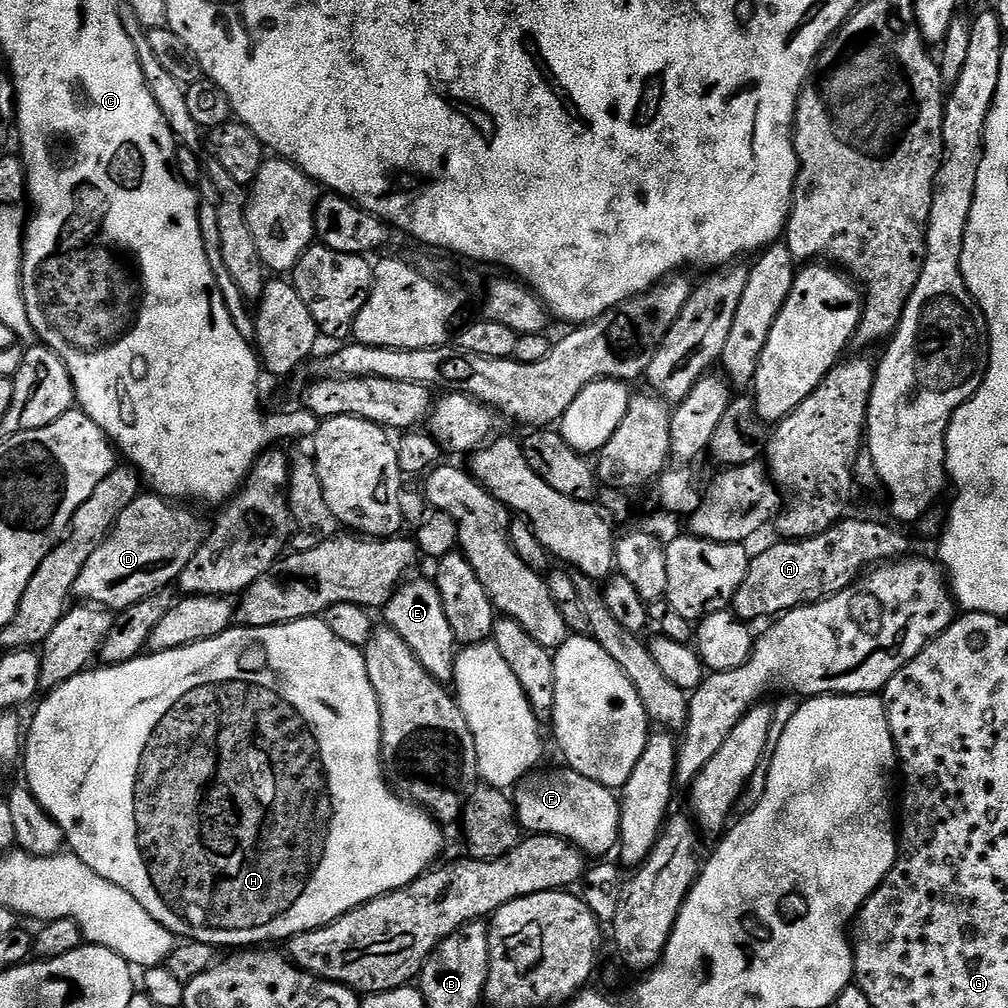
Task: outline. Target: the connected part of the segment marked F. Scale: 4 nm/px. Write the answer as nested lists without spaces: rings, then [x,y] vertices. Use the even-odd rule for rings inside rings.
[[[569,768],[548,774],[529,774],[512,792],[517,823],[533,835],[558,836],[570,841],[587,857],[604,858],[620,841],[620,802],[613,789]]]

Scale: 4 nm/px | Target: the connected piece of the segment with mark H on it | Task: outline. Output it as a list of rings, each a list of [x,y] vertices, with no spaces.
[[[327,619],[295,620],[289,624],[266,626],[265,628],[233,626],[218,638],[203,640],[185,648],[141,654],[135,660],[125,664],[96,666],[91,670],[79,672],[77,676],[70,678],[62,686],[51,689],[45,696],[48,697],[44,701],[41,699],[35,705],[36,713],[32,716],[32,725],[29,728],[27,725],[26,739],[22,744],[22,765],[24,764],[24,776],[28,779],[26,781],[27,789],[40,803],[42,810],[64,831],[67,847],[72,847],[69,848],[71,855],[86,862],[86,866],[90,866],[90,870],[94,870],[94,874],[106,878],[106,882],[114,882],[114,886],[122,886],[122,890],[126,890],[126,894],[130,894],[130,898],[135,898],[138,906],[142,906],[146,910],[146,914],[150,914],[150,918],[154,918],[163,928],[169,928],[173,936],[177,938],[206,942],[219,946],[221,949],[223,949],[222,947],[232,948],[228,950],[240,950],[245,946],[264,946],[267,945],[264,944],[267,940],[287,942],[293,936],[334,922],[340,916],[346,915],[350,910],[354,910],[374,898],[384,896],[399,888],[405,888],[407,884],[412,884],[419,876],[423,876],[441,859],[441,857],[439,858],[440,851],[444,848],[444,836],[440,833],[441,825],[423,808],[417,808],[415,804],[397,795],[386,779],[384,766],[380,762],[380,707],[378,698],[374,694],[374,686],[370,686],[370,674],[366,674],[363,651],[357,645],[342,642],[342,638],[338,638],[338,634],[334,634],[334,630],[330,630]]]

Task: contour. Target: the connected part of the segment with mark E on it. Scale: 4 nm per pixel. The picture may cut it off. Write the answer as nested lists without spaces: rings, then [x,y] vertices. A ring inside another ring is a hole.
[[[412,580],[400,585],[390,602],[382,609],[383,623],[393,628],[410,646],[410,650],[418,658],[418,662],[428,671],[428,675],[437,682],[452,680],[452,671],[456,665],[457,642],[454,630],[450,630],[450,621],[446,618],[446,610],[442,610],[442,598],[438,594],[435,583],[428,580]]]

